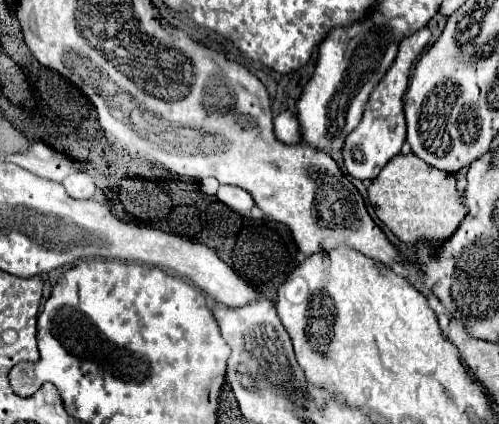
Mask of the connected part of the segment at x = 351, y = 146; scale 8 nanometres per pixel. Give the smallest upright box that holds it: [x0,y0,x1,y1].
[343,27,431,181]

